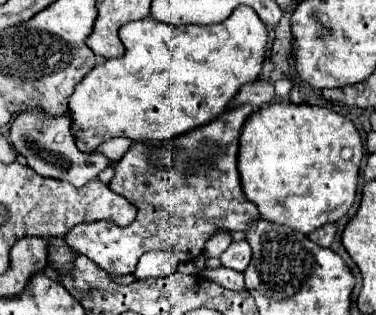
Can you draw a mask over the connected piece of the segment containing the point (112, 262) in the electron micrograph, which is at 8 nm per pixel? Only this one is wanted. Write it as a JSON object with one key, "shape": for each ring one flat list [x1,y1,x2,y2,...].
{"shape":[[249,104,237,106,233,112,227,110,217,120,175,138,171,142,173,152,175,152,173,168,151,166,151,162,147,158,151,144,147,144,147,142,131,144,131,148,115,164,115,176,113,176,109,188,137,206,137,218,129,226,119,226,108,220,81,223,67,232,67,236,65,236,67,244,73,246,79,254,93,260,107,274,125,276,125,274,135,272,137,260,147,250,169,250,169,252,173,252,173,256,179,262,191,262,197,256,201,256,201,250,213,232,219,232,219,230,245,232,251,226,251,222,259,216,257,206,251,200,247,200,247,196,241,188,241,178,239,178,239,170,237,170,239,134,241,134,241,128,251,112,253,112,253,108]]}

